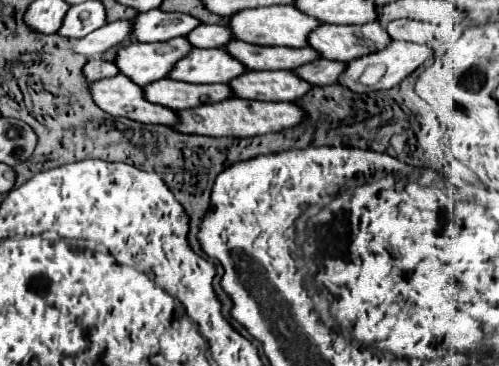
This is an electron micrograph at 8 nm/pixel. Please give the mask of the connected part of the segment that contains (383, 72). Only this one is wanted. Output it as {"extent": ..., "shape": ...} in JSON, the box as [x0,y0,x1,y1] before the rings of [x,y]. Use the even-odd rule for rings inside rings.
{"extent":[341,40,431,92],"shape":[[[393,40],[385,50],[369,54],[369,56],[361,56],[361,58],[349,62],[347,70],[343,72],[341,84],[351,88],[353,92],[367,92],[367,90],[381,90],[381,88],[387,90],[387,88],[397,86],[405,76],[409,76],[417,66],[421,66],[429,58],[431,58],[431,48],[429,46],[415,44],[415,42],[403,42],[403,40]]]}

